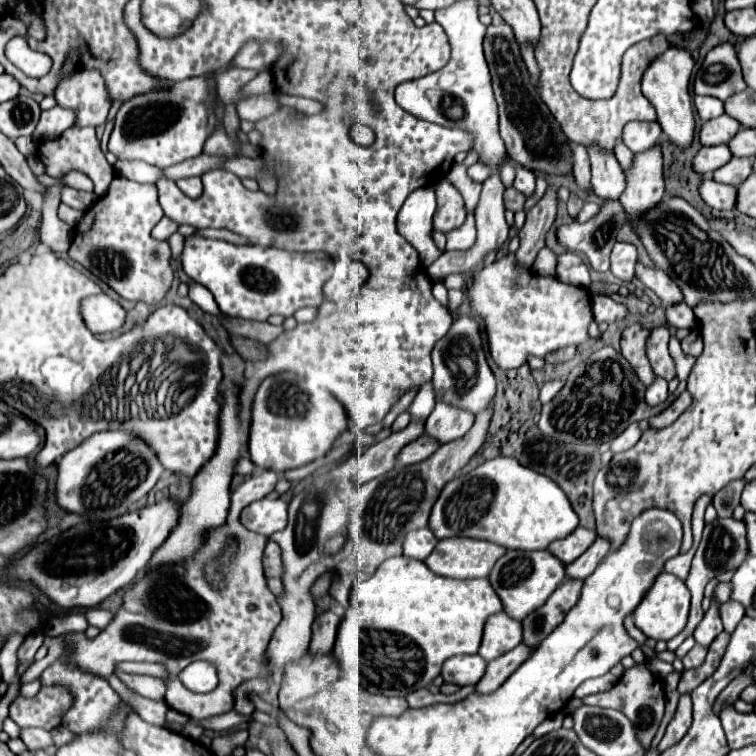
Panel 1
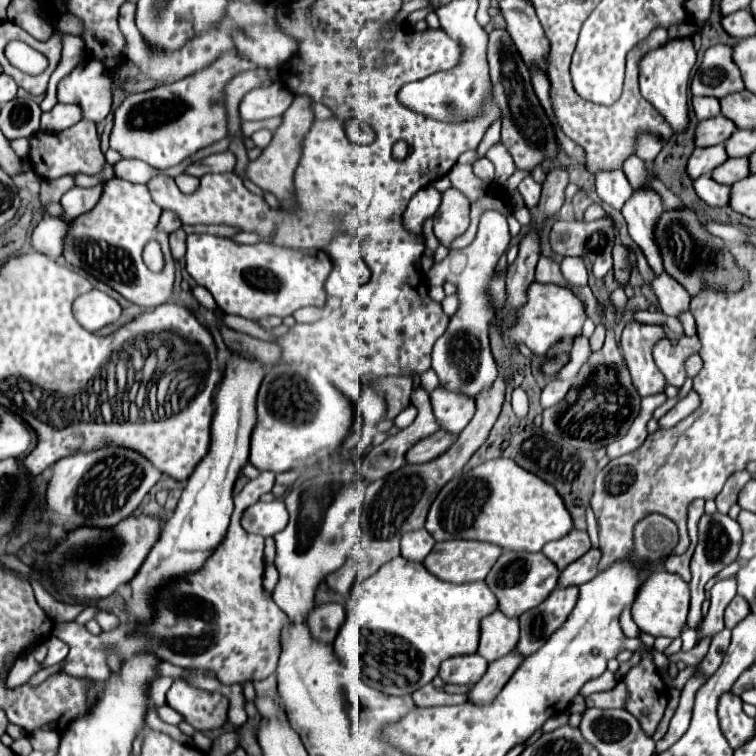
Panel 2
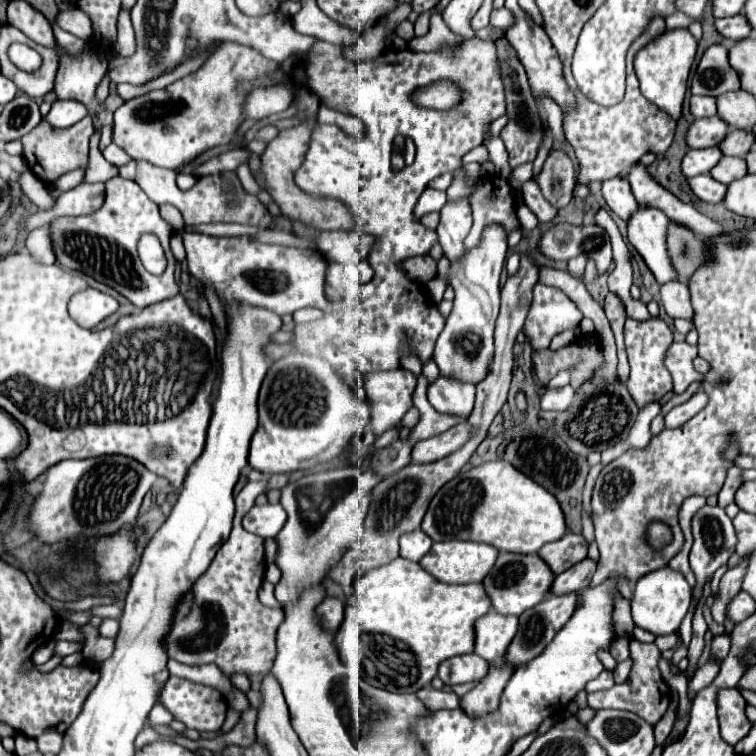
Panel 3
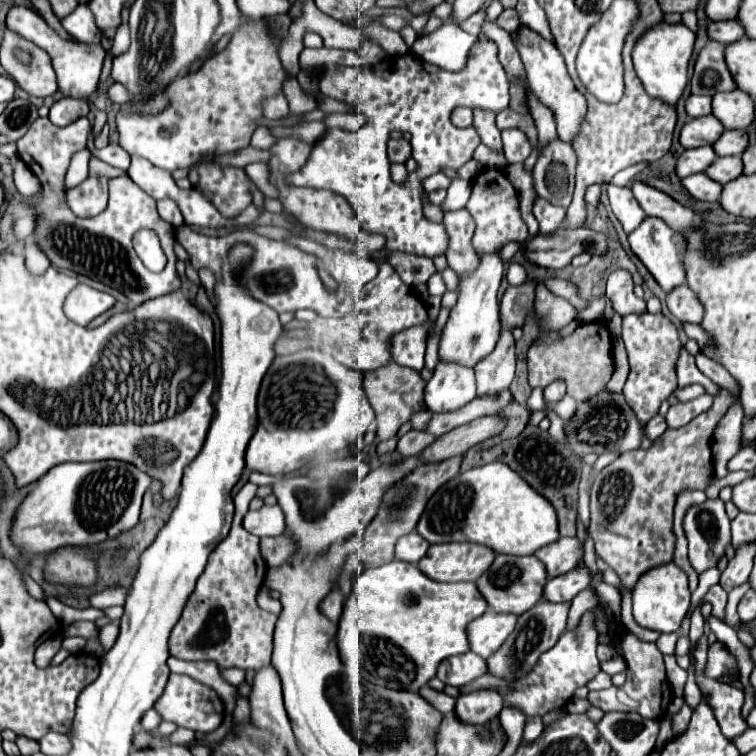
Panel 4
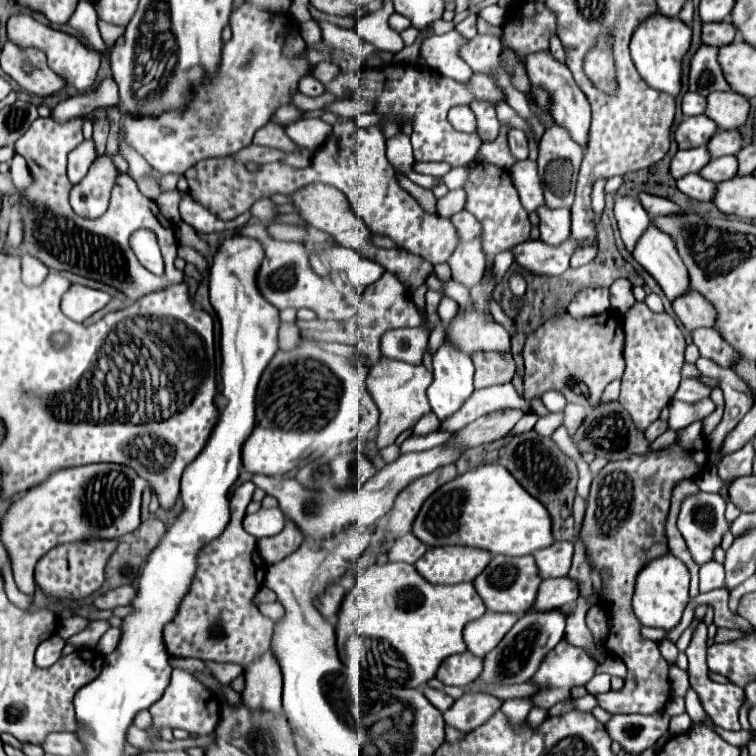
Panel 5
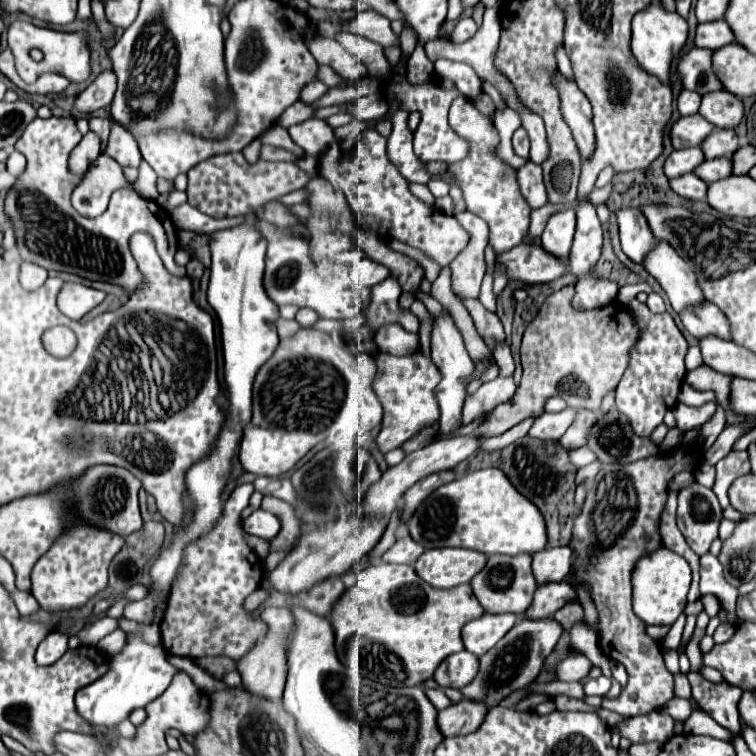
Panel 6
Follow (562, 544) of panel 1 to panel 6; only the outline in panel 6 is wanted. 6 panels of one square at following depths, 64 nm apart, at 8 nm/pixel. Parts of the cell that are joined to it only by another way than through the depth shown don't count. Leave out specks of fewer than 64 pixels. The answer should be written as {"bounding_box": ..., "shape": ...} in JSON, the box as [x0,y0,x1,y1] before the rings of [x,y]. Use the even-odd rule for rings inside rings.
{"bounding_box":[532,546,572,584],"shape":[[[568,546],[544,548],[534,554],[532,572],[534,572],[536,584],[562,582],[568,578],[570,566],[572,566],[572,550]]]}

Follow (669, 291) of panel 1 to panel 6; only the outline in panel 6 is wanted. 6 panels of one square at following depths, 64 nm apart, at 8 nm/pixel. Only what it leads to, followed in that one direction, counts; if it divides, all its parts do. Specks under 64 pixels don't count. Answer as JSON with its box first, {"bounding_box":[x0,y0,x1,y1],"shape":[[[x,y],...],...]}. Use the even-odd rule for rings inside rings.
{"bounding_box":[680,302,732,340],"shape":[[[706,302],[704,308],[690,308],[680,312],[684,328],[694,338],[706,338],[706,336],[718,336],[722,340],[732,340],[730,336],[730,322],[720,308]]]}

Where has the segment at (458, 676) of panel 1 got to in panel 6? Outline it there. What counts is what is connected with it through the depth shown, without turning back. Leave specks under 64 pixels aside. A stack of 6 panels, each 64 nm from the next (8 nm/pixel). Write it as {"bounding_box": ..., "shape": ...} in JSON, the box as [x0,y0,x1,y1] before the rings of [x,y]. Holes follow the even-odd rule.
{"bounding_box":[434,652,478,688],"shape":[[[456,652],[448,656],[434,672],[434,680],[440,686],[450,686],[450,688],[464,688],[474,680],[478,672],[478,658],[472,652]]]}

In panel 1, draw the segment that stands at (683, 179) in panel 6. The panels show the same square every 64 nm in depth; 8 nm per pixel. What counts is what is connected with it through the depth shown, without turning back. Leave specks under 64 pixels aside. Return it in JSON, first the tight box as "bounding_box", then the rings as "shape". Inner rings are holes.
{"bounding_box":[700,178,736,210],"shape":[[[704,178],[700,182],[700,196],[702,200],[716,210],[732,210],[736,204],[736,188],[728,184],[714,182],[712,178]]]}

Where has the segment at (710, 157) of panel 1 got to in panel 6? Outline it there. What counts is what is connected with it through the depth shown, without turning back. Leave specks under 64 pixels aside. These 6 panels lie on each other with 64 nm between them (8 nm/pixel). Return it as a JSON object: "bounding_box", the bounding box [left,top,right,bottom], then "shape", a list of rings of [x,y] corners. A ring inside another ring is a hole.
{"bounding_box":[664,148,704,178],"shape":[[[684,148],[684,150],[674,150],[666,162],[664,162],[664,174],[668,178],[676,178],[680,174],[692,172],[700,162],[704,160],[704,154],[700,148]]]}

